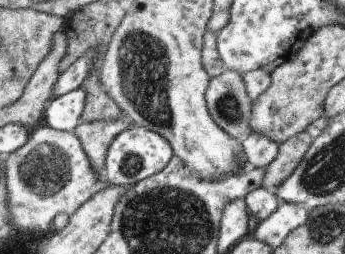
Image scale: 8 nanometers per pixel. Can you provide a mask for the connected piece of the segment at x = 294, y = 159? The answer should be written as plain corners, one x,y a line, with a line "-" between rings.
306,131
295,134
282,142
279,145
277,158
265,166
265,176
263,176
261,186
274,193
275,186
283,184
301,164
312,142
313,138

